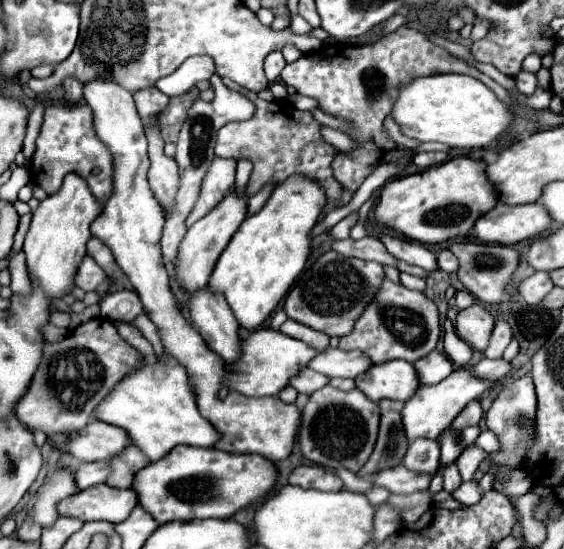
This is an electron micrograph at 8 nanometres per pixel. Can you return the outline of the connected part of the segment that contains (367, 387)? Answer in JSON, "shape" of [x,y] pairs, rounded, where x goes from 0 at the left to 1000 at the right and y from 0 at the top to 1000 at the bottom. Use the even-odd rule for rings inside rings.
{"shape":[[[716,654],[674,661],[652,676],[652,683],[638,683],[631,690],[635,709],[645,712],[660,730],[699,727],[723,730],[745,705],[741,676],[730,661]]]}

